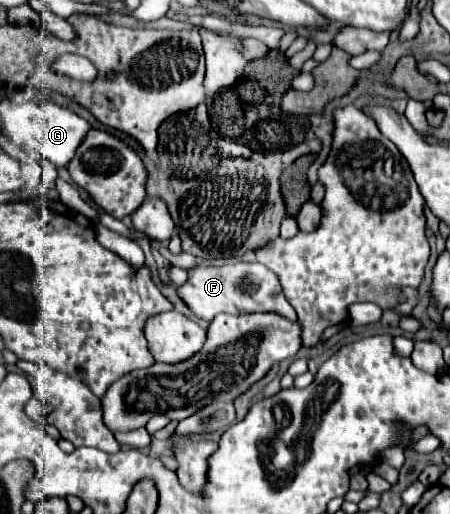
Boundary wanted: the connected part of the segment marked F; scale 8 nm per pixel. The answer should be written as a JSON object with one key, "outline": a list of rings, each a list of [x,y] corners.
{"outline":[[[241,261],[241,263],[231,263],[221,267],[197,265],[187,269],[187,273],[189,273],[189,279],[181,287],[177,287],[177,295],[191,309],[191,313],[195,313],[199,319],[205,319],[207,323],[211,323],[217,313],[241,315],[241,313],[277,311],[287,319],[297,319],[293,307],[287,303],[281,291],[277,275],[261,263]]]}

